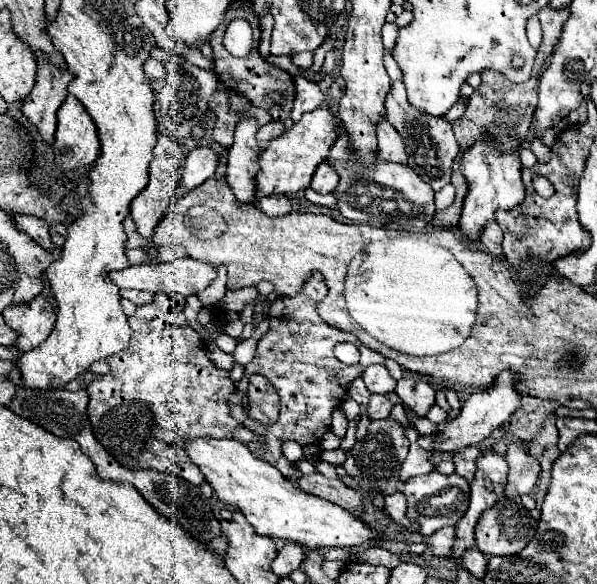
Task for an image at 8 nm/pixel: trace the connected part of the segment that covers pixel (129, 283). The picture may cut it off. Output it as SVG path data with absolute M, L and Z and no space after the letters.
M179 259L173 263L159 263L159 265L131 265L123 271L109 273L109 277L117 287L125 287L125 289L143 289L151 293L175 291L181 295L193 295L193 293L201 293L201 289L207 289L211 281L215 281L217 269L209 263L201 263L193 259Z

